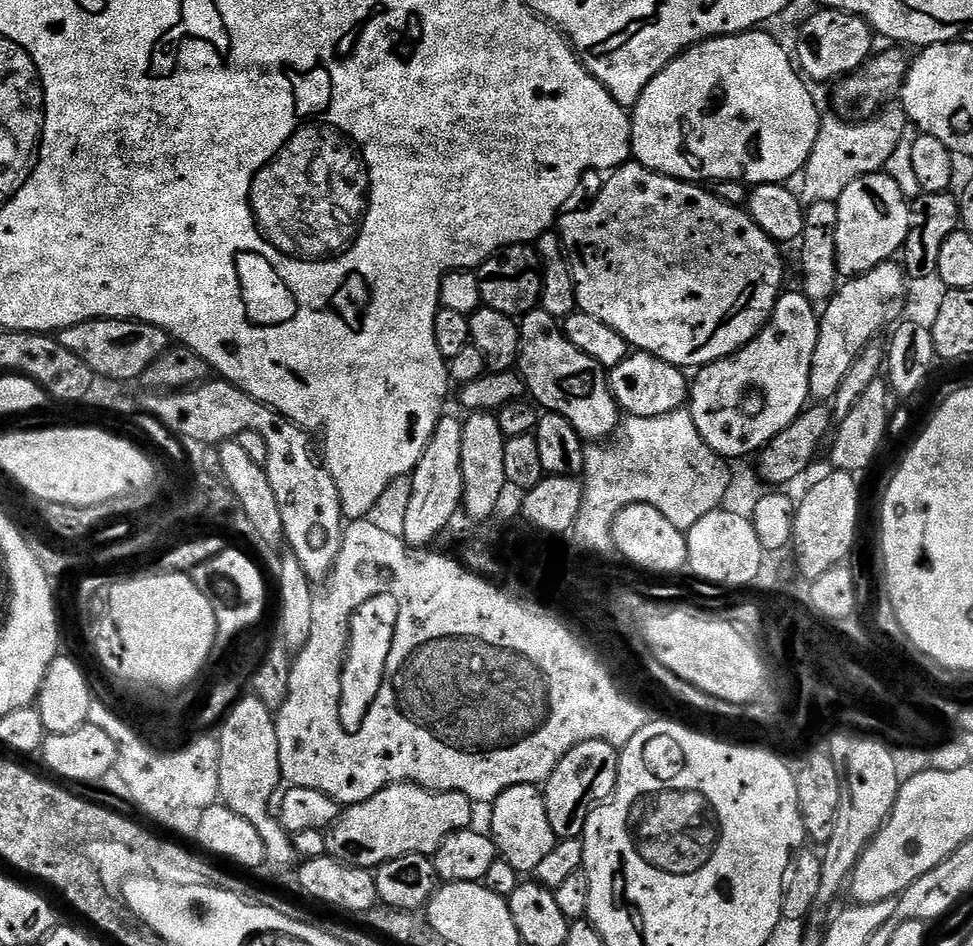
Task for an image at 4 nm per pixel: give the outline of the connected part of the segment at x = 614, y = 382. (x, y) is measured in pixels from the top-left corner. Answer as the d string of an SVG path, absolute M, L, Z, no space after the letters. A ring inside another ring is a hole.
M633 351L608 372L608 385L621 413L638 418L658 418L685 407L690 400L690 380L685 369L676 368L648 352Z

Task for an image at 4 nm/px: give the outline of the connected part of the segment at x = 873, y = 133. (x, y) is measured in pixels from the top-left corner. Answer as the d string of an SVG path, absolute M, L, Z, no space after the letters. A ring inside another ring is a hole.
M898 102L888 104L870 120L853 122L841 120L834 114L829 116L821 119L814 150L810 150L810 158L804 163L804 185L798 188L798 195L805 205L819 200L837 201L854 178L887 169L888 159L899 150L904 140L904 126L910 122L903 105Z

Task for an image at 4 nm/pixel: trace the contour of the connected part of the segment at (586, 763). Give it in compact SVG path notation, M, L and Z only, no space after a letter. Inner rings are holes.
M604 740L582 742L561 758L542 785L546 814L557 841L583 837L588 816L615 792L619 773L620 752L617 745L607 744Z

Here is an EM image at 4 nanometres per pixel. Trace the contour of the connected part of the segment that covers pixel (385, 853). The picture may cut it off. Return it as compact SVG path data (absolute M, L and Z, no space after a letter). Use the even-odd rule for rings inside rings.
M391 784L388 788L378 790L366 802L349 804L341 811L340 817L332 825L326 835L326 853L341 864L348 864L351 868L366 868L375 870L382 864L389 864L394 858L402 858L410 854L435 857L436 851L450 838L450 834L471 829L473 801L461 792L434 792L430 788L423 788L421 784Z

